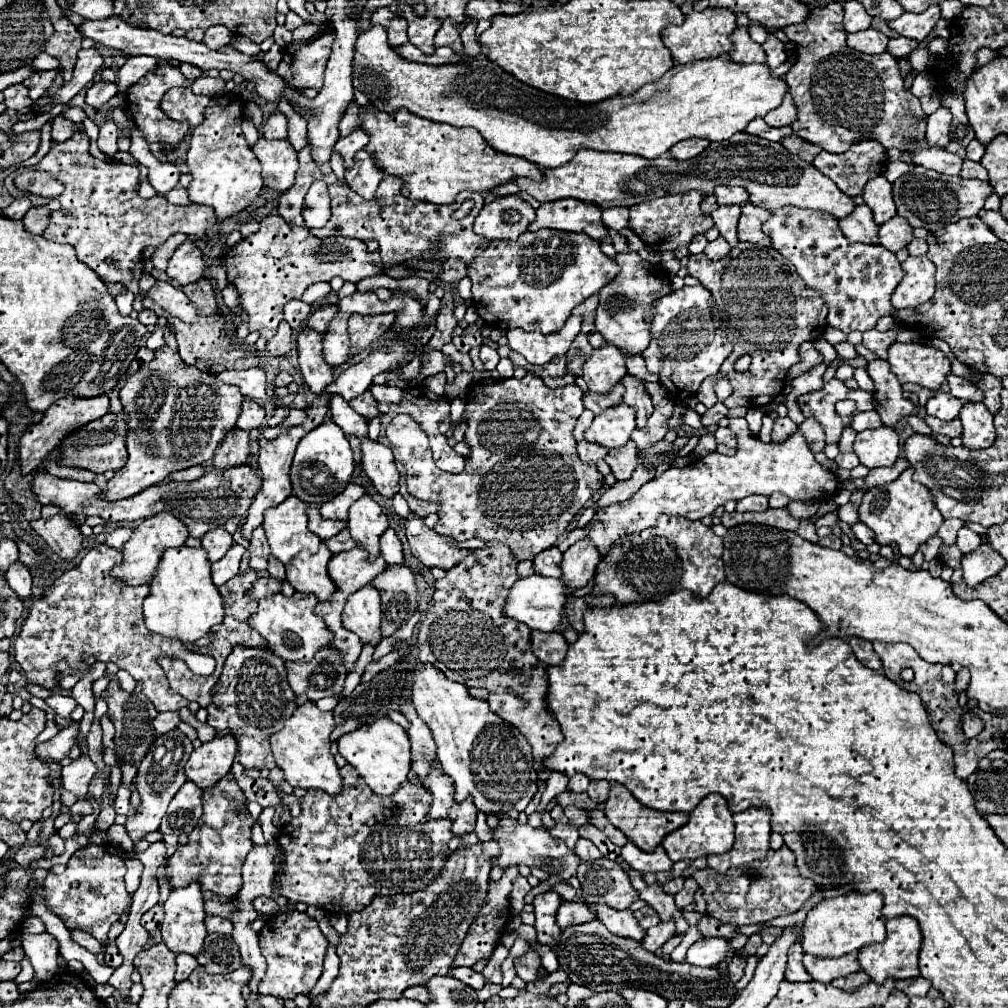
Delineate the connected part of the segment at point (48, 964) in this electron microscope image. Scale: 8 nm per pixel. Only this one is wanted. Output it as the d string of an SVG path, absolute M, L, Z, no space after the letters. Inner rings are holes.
M22 934L22 948L30 964L34 966L34 980L48 982L58 974L58 942L52 934Z

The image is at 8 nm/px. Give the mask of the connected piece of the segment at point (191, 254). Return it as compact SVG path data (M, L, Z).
M184 242L172 254L166 274L180 286L192 284L204 276L204 254L192 242Z

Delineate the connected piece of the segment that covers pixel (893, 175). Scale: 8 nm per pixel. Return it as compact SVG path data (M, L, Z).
M896 160L896 162L886 162L886 166L884 166L884 176L890 180L890 182L894 182L896 178L900 178L904 172L908 172L910 170L910 164L904 164L902 160Z

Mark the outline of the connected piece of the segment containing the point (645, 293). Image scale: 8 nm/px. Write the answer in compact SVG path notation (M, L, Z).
M636 252L618 254L616 264L622 268L620 274L600 290L600 304L598 304L596 320L594 320L596 332L600 332L608 344L614 344L620 350L626 350L630 354L640 354L650 342L650 334L646 330L646 318L650 318L650 314L652 314L650 304L654 300L662 298L662 294L668 294L672 290L672 286L670 286L668 278L666 278L666 286L664 286L658 266L642 260L640 254L636 254Z

